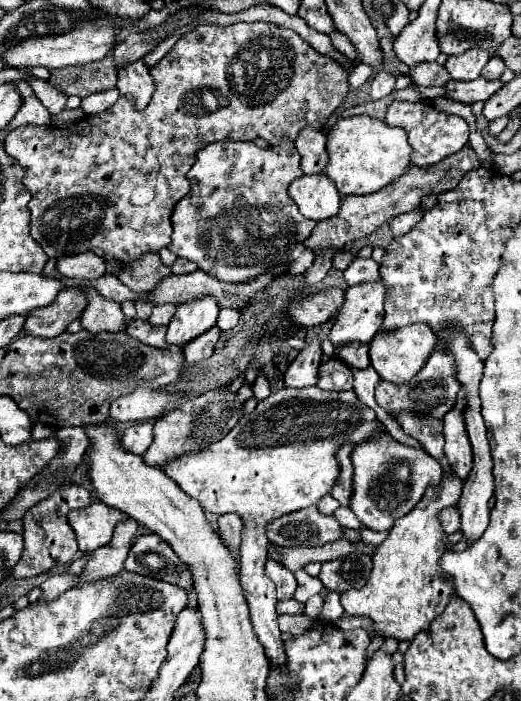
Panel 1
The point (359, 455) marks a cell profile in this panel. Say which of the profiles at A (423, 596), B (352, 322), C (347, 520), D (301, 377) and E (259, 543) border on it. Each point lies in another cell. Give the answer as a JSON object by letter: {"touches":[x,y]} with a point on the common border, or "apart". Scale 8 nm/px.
{"A":{"touches":[419,500]},"B":"apart","C":{"touches":[356,516]},"D":"apart","E":{"touches":[370,438]}}

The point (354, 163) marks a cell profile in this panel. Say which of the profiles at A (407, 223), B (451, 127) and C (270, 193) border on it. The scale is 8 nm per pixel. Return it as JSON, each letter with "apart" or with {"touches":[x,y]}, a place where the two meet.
{"A":"apart","B":{"touches":[406,137]},"C":"apart"}

